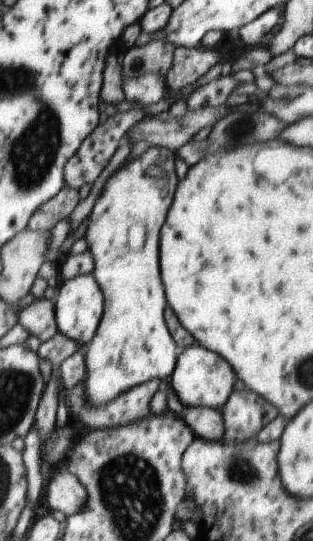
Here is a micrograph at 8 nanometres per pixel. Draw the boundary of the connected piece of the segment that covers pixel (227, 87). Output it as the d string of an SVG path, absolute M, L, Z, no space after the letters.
M232 70L216 80L199 86L188 94L188 98L186 98L188 108L190 111L202 108L218 108L228 100L228 96L234 92L236 86L242 83L250 84L253 82L253 78L252 70L242 70L242 72Z

